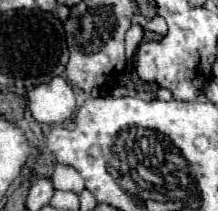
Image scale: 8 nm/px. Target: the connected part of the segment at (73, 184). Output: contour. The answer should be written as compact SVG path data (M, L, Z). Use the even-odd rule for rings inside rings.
M56 164L52 184L54 184L56 190L64 190L64 192L80 194L84 190L82 176L74 168L68 168L68 166L62 166L62 164Z

